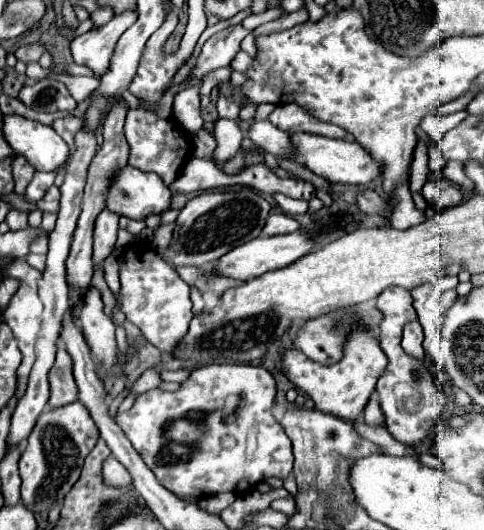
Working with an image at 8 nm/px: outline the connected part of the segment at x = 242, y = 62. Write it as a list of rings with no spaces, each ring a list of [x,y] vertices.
[[[240,49],[230,65],[232,65],[232,69],[236,69],[236,71],[240,71],[240,73],[246,73],[246,69],[250,67],[250,63],[252,63],[252,57],[250,57],[246,51]]]

